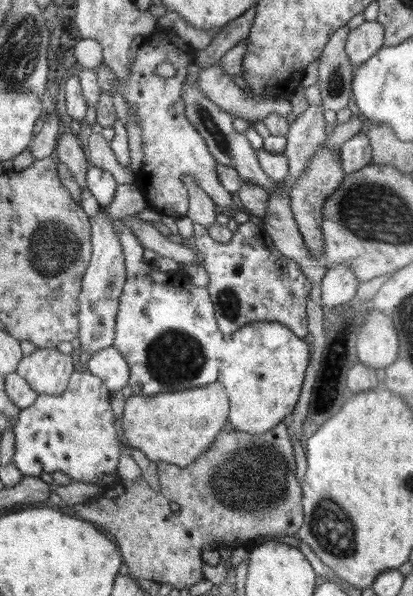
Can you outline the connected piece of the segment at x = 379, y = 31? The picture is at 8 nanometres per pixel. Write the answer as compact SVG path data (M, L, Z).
M376 20L365 21L356 29L351 29L346 38L346 55L354 69L366 63L384 46L385 29Z

